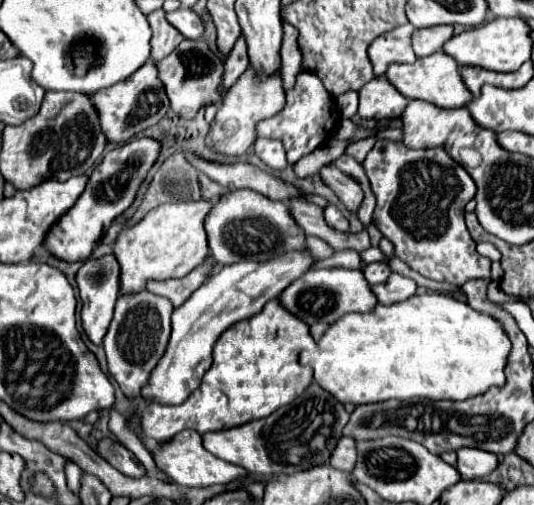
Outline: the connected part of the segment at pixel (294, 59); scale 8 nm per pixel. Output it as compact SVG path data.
M284 24L284 42L282 42L282 82L284 88L290 90L294 86L296 74L302 72L300 68L300 50L296 46L296 32L294 26Z

